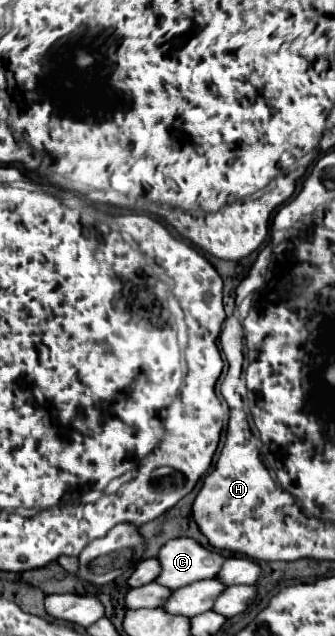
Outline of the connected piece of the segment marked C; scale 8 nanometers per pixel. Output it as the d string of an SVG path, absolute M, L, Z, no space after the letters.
M177 537L167 541L161 547L157 559L161 573L155 583L173 591L189 583L215 577L225 561L217 551L201 547L191 537Z

